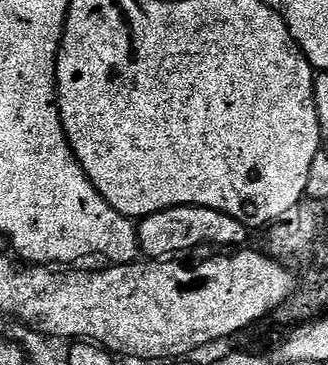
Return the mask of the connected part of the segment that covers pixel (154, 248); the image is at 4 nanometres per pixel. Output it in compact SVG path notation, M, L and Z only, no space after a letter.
M173 206L150 214L137 223L138 249L147 259L170 260L182 256L185 250L194 250L201 242L215 242L222 248L238 248L248 233L246 223L207 206Z

